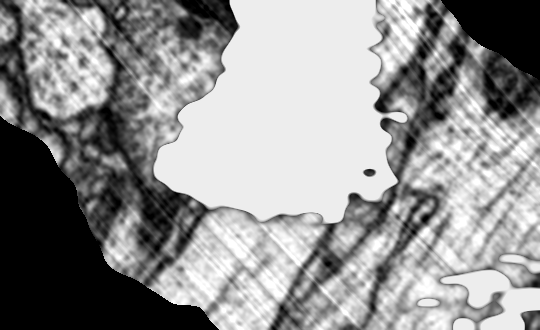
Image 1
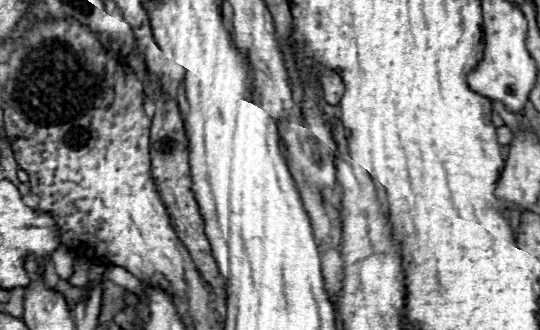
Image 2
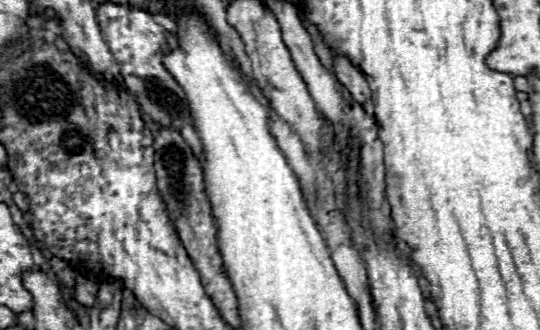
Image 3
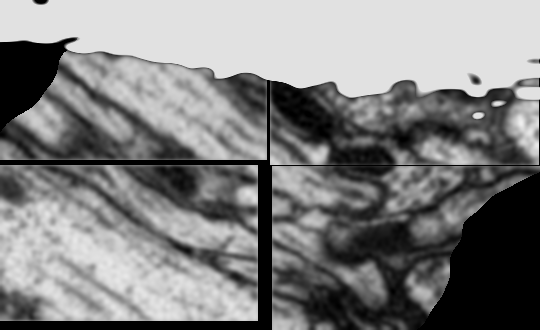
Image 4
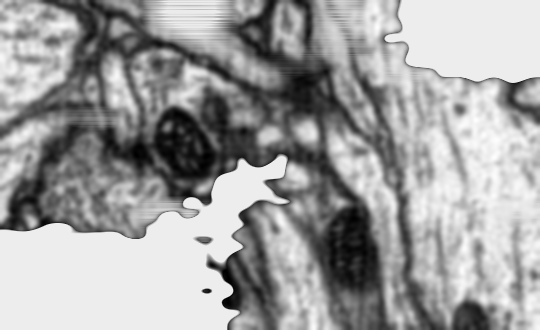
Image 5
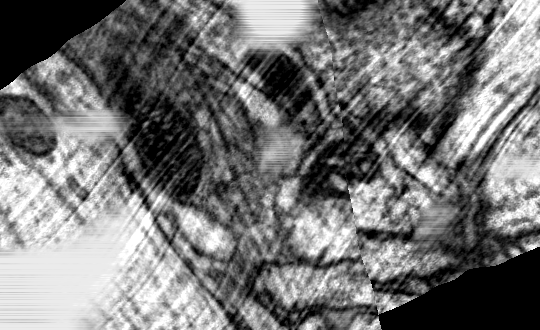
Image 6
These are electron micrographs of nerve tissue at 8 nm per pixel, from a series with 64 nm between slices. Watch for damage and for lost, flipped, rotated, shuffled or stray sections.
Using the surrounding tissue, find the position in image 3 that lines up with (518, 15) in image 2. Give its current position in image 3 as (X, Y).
(532, 4)

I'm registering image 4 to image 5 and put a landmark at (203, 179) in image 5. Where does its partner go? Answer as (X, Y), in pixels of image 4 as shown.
(326, 152)

